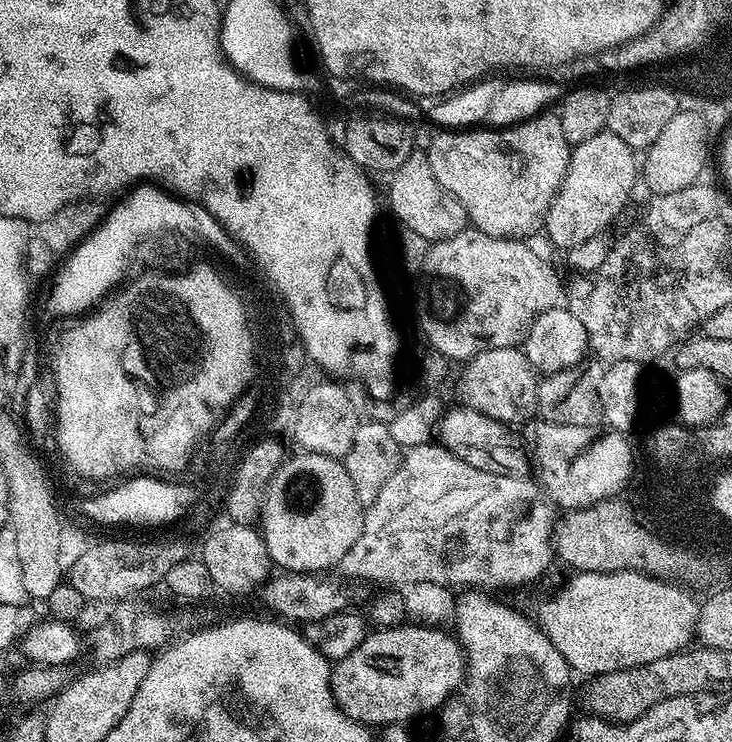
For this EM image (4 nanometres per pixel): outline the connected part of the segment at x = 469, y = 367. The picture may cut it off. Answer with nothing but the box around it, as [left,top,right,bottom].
[460,347,538,425]

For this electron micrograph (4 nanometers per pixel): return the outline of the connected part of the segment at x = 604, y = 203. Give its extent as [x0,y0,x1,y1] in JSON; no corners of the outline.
[543,131,638,250]

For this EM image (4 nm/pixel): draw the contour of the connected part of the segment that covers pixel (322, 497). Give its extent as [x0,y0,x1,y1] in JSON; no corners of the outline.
[258,450,364,574]

